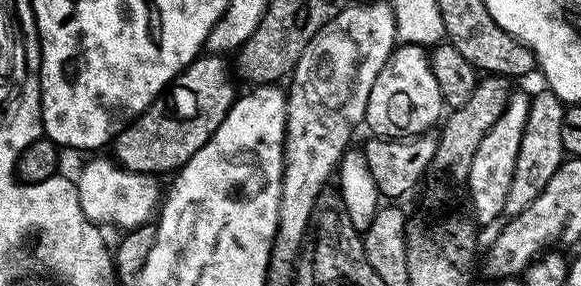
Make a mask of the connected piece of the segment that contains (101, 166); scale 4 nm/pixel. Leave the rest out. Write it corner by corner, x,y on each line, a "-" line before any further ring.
96,155
80,169
80,178
74,181
78,191
78,203
82,203
82,211
88,221
95,225
107,227
113,225
119,231
137,229
139,225
149,224
162,201
162,185
150,173
139,173
123,169
120,162
111,156

